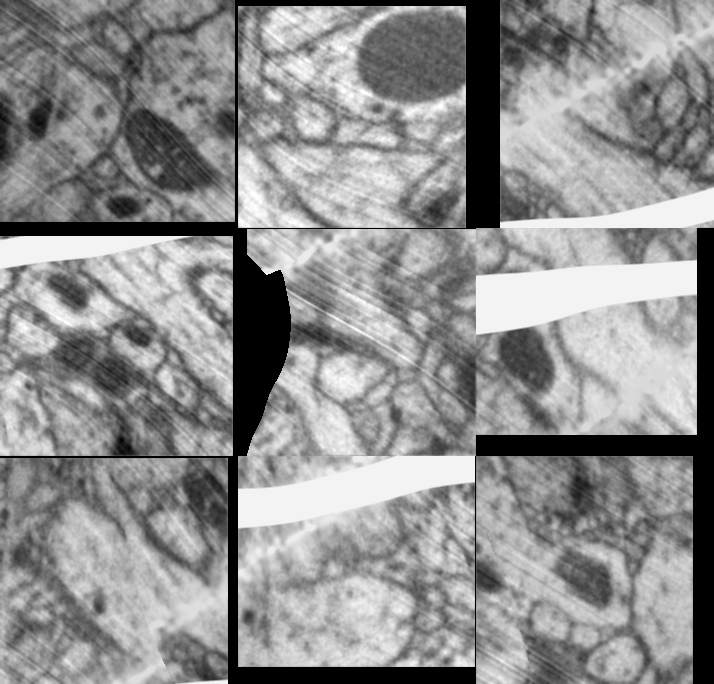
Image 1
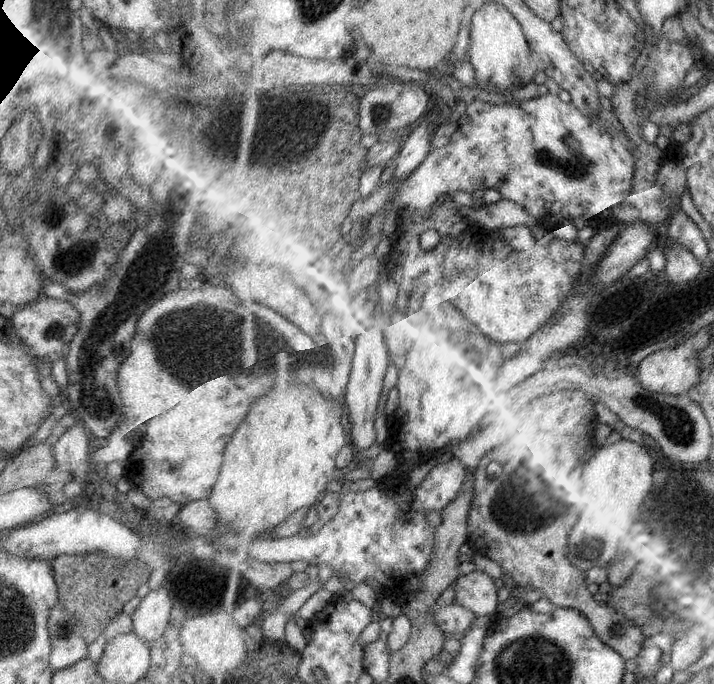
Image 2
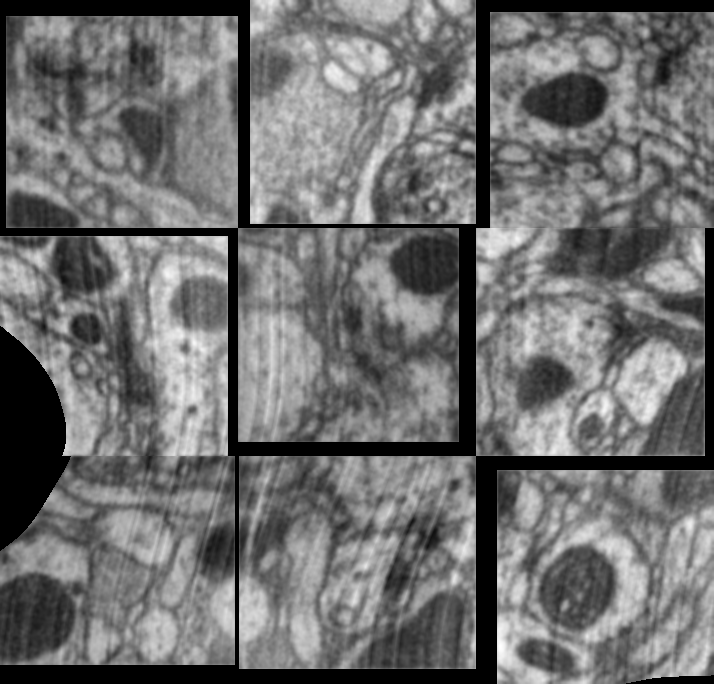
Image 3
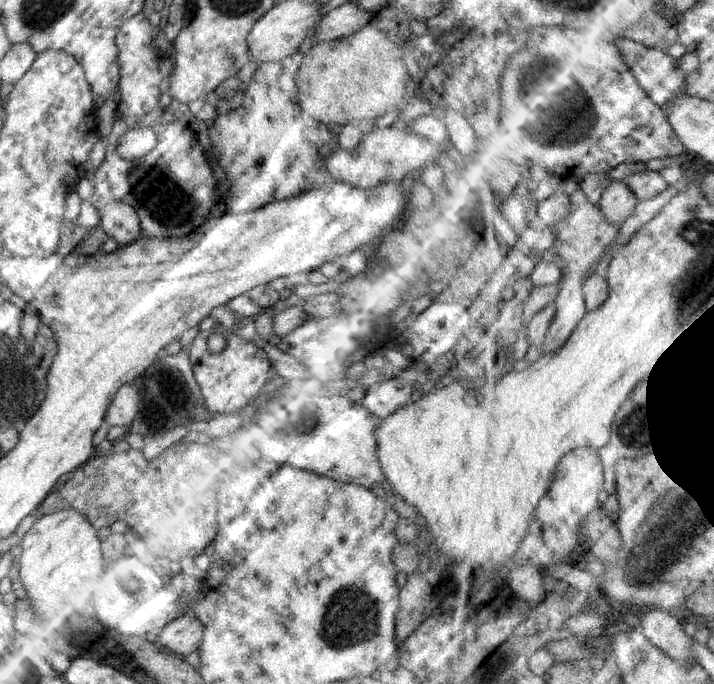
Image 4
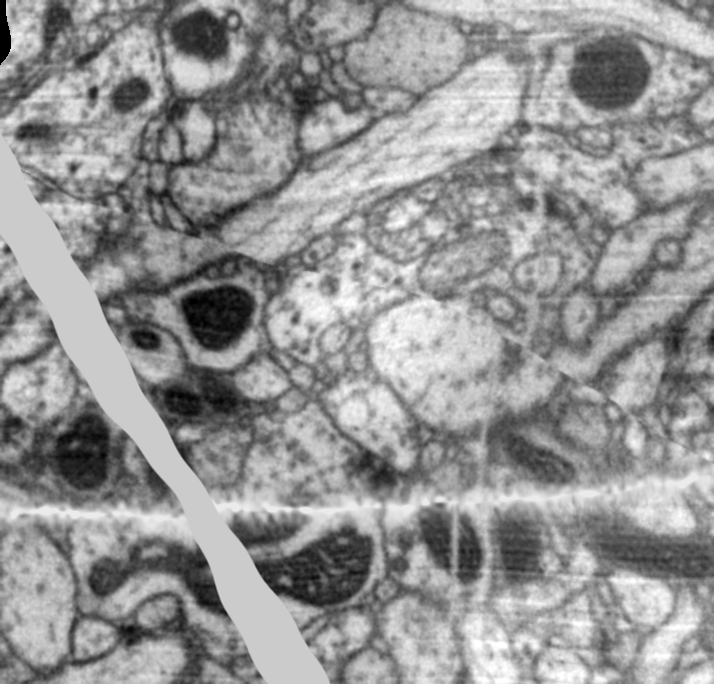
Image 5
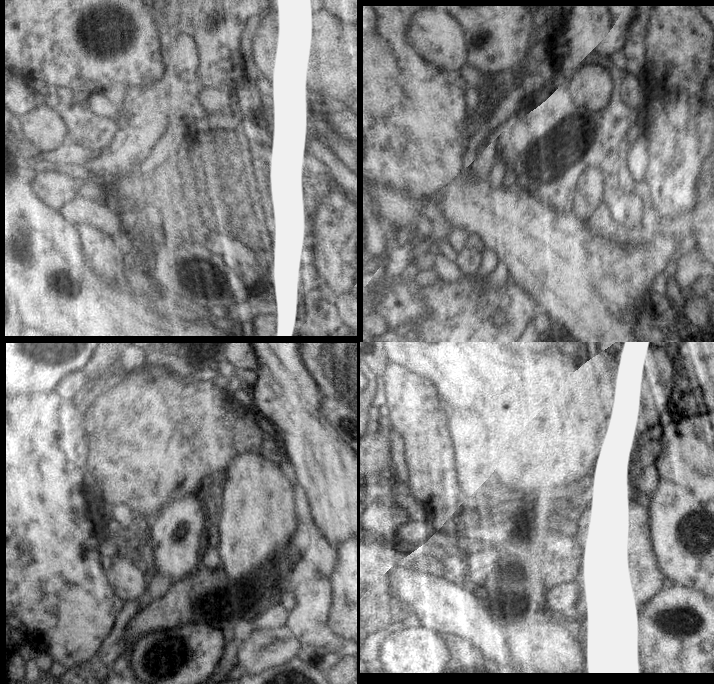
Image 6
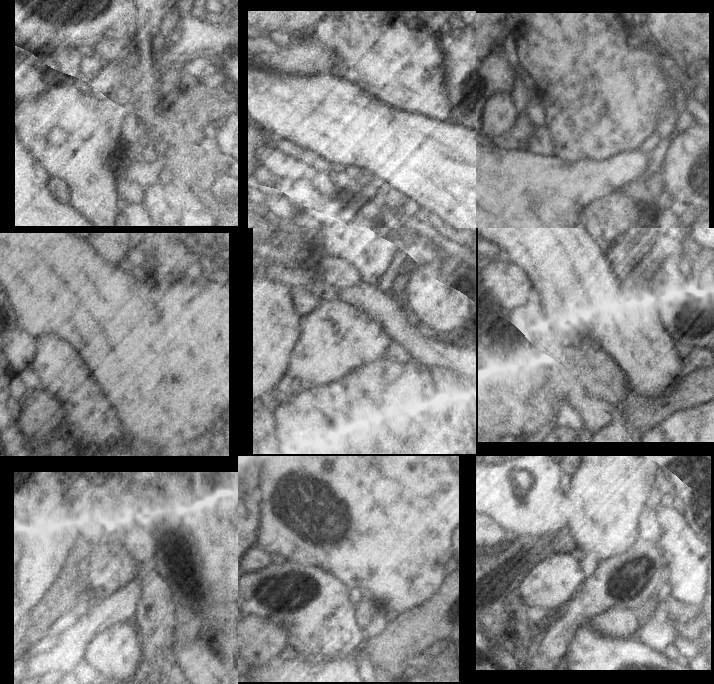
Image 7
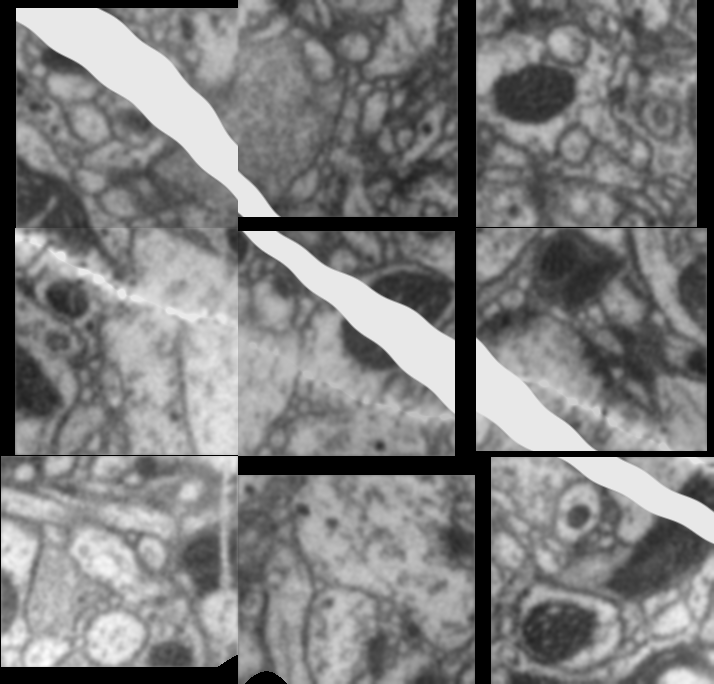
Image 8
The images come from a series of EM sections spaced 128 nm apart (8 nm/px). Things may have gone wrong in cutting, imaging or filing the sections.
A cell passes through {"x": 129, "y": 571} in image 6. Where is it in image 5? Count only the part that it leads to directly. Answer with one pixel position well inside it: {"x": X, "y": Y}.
{"x": 160, "y": 611}

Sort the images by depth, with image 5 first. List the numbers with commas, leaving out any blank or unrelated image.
5, 1, 7, 4, 6, 8, 3, 2

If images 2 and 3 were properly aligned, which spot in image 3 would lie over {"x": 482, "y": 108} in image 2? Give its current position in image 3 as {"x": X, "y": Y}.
{"x": 463, "y": 63}

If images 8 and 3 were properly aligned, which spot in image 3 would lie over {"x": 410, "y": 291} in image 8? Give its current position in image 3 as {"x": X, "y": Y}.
{"x": 414, "y": 254}

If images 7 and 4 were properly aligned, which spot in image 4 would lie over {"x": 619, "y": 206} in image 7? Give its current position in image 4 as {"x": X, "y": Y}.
{"x": 2, "y": 303}

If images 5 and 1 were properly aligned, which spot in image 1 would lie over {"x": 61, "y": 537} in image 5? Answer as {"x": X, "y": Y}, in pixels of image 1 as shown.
{"x": 639, "y": 560}

